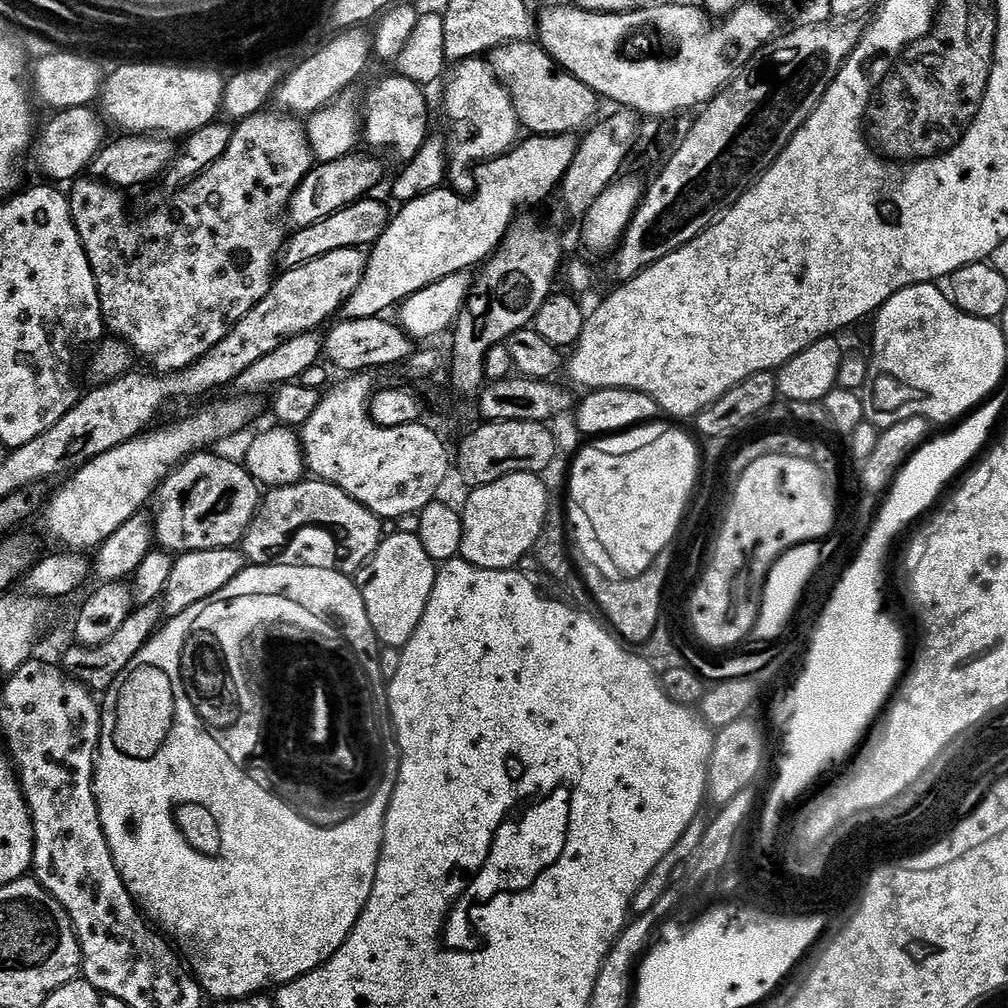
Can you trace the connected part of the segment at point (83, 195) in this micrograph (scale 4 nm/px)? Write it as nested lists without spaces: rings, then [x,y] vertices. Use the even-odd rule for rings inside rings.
[[[261,110],[246,119],[239,121],[235,125],[235,132],[230,138],[230,144],[226,146],[225,153],[222,154],[204,172],[197,174],[188,183],[177,187],[176,192],[169,200],[164,201],[154,212],[135,212],[128,205],[128,200],[119,187],[105,183],[102,180],[93,178],[80,178],[71,185],[72,192],[67,193],[68,205],[72,211],[72,221],[78,230],[78,238],[86,250],[86,258],[90,262],[90,270],[96,279],[96,289],[100,299],[100,314],[104,318],[105,329],[113,337],[122,338],[124,343],[131,346],[137,353],[149,356],[157,364],[161,373],[180,372],[183,368],[188,368],[198,358],[204,356],[226,338],[226,334],[262,298],[266,298],[268,291],[272,289],[274,283],[274,273],[278,268],[278,257],[286,243],[286,231],[284,232],[284,220],[286,224],[286,213],[292,203],[292,195],[296,188],[308,176],[314,167],[314,157],[312,146],[308,141],[308,129],[303,123],[300,124],[295,115],[285,114],[283,111],[268,112]]]

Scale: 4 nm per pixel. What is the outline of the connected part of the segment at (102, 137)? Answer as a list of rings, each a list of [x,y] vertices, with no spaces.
[[[72,107],[61,109],[41,132],[37,142],[32,146],[32,155],[36,158],[36,164],[49,176],[49,181],[60,182],[56,180],[68,180],[67,182],[75,181],[77,178],[83,177],[89,171],[89,165],[93,159],[100,153],[100,150],[107,141],[105,121],[96,109],[93,107]]]

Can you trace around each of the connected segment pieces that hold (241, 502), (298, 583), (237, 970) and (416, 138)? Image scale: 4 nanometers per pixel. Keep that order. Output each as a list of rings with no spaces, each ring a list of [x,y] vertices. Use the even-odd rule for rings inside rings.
[[[201,450],[188,457],[183,464],[176,465],[165,478],[164,483],[158,489],[158,500],[160,496],[160,513],[157,514],[156,520],[154,516],[154,536],[158,541],[159,547],[169,554],[181,554],[192,551],[210,551],[219,548],[235,548],[244,539],[244,535],[248,532],[256,518],[256,513],[262,503],[262,488],[256,483],[256,479],[249,474],[247,467],[243,463],[235,464],[232,460],[227,460],[224,456],[215,456],[212,450]]]
[[[248,564],[241,572],[234,577],[228,585],[224,587],[224,596],[252,596],[252,592],[288,592],[288,596],[298,597],[298,603],[304,604],[304,608],[312,608],[312,612],[320,612],[320,606],[330,606],[332,604],[340,610],[346,612],[352,620],[360,620],[358,616],[366,614],[360,612],[362,608],[356,608],[354,604],[362,602],[360,587],[356,585],[355,579],[347,572],[338,570],[318,570],[314,566],[278,566],[277,564]]]
[[[192,605],[177,616],[165,619],[162,627],[153,632],[152,637],[142,646],[142,650],[138,650],[138,654],[134,654],[131,662],[112,681],[108,691],[103,693],[100,704],[100,746],[94,761],[92,793],[96,796],[102,830],[106,834],[110,854],[114,858],[122,882],[128,888],[128,893],[136,901],[141,913],[161,933],[171,937],[201,989],[207,995],[209,992],[214,998],[213,1001],[219,1002],[241,1000],[268,990],[264,988],[273,987],[272,989],[275,989],[277,986],[289,984],[292,980],[297,980],[299,976],[305,976],[307,972],[312,972],[326,963],[346,942],[346,938],[352,933],[353,926],[358,922],[358,918],[370,898],[370,890],[374,886],[374,874],[380,861],[380,847],[384,841],[384,815],[388,812],[392,785],[384,784],[376,804],[369,806],[364,813],[359,812],[359,817],[352,820],[352,823],[344,824],[342,828],[336,826],[336,831],[318,832],[312,827],[308,827],[308,824],[297,820],[293,814],[288,813],[288,808],[280,807],[280,803],[272,800],[272,795],[263,794],[259,785],[251,780],[244,780],[244,776],[240,776],[240,772],[236,772],[236,768],[232,768],[232,764],[228,764],[224,752],[220,752],[220,748],[208,740],[208,736],[204,736],[200,724],[192,717],[190,711],[185,710],[185,703],[180,697],[179,691],[176,691],[174,687],[176,679],[180,675],[180,665],[176,663],[180,653],[176,640],[172,639],[180,637],[182,629],[192,625],[192,620],[196,620],[196,612],[200,612],[200,608]]]
[[[394,74],[394,77],[382,81],[366,100],[366,118],[364,117],[364,135],[368,143],[374,146],[396,148],[407,159],[413,158],[430,135],[430,110],[425,89]]]

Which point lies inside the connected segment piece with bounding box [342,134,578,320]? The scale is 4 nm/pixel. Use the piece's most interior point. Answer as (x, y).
(440, 233)

